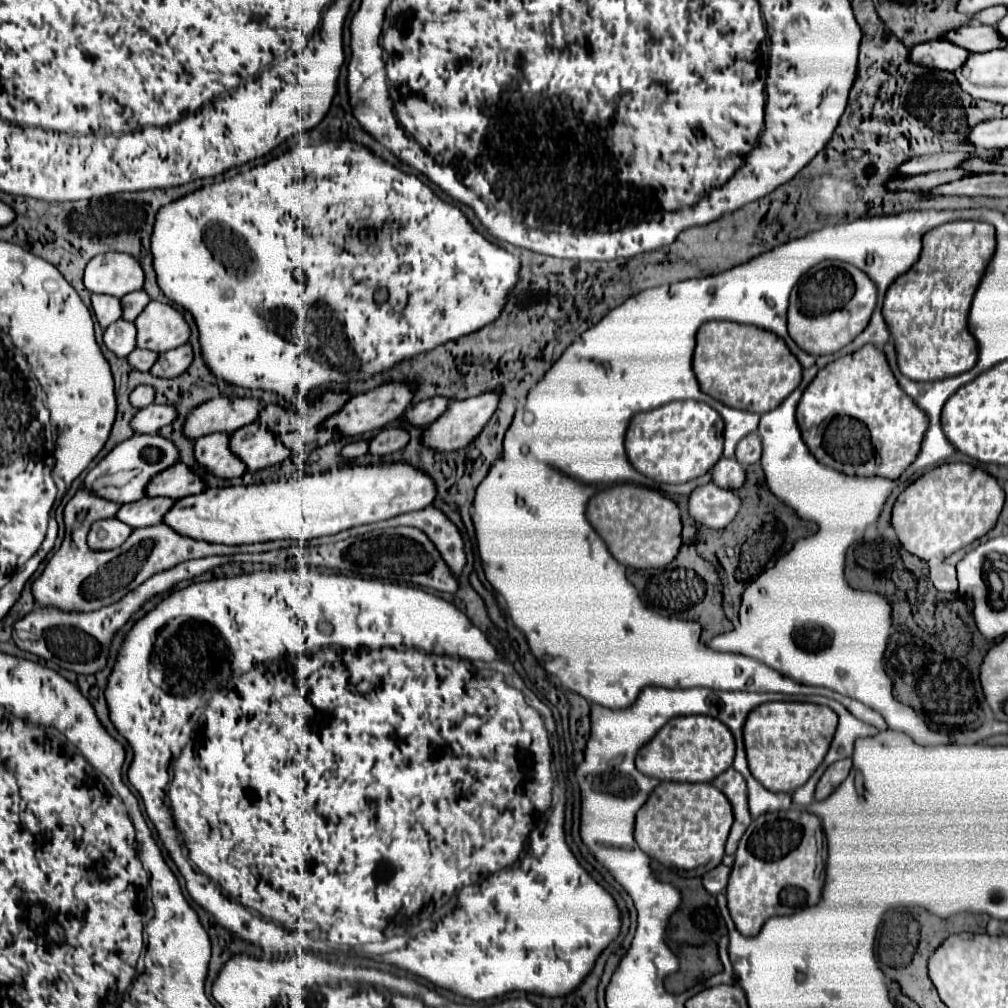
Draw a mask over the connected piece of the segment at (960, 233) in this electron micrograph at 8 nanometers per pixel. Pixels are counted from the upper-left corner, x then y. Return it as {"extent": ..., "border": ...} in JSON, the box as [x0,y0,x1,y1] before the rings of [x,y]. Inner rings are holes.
{"extent":[883,222,995,380],"border":[[[987,222],[941,224],[925,234],[921,256],[909,272],[889,286],[883,318],[895,342],[897,366],[909,380],[941,380],[975,366],[977,342],[967,330],[967,316],[995,244],[995,228]]]}

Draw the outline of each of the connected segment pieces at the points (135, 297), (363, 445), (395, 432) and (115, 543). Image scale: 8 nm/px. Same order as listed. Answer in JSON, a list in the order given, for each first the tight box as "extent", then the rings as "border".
[{"extent":[121,290,151,322],"border":[[[137,290],[137,292],[125,294],[125,296],[121,298],[121,310],[123,310],[121,318],[133,322],[133,320],[143,312],[143,308],[147,306],[149,300],[151,300],[151,298],[145,294],[145,290]]]},{"extent":[341,440,367,460],"border":[[[355,440],[351,444],[345,444],[341,448],[341,456],[345,460],[355,460],[355,458],[361,458],[367,454],[367,440]]]},{"extent":[369,428,409,456],"border":[[[389,428],[389,430],[379,430],[371,440],[369,440],[369,454],[371,456],[387,456],[397,450],[401,450],[409,442],[409,434],[401,428]]]},{"extent":[89,518,131,550],"border":[[[117,518],[99,520],[89,530],[89,548],[91,550],[113,550],[119,548],[131,534],[131,528]]]}]

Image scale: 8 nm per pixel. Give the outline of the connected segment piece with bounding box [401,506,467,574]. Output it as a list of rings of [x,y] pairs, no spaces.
[[[427,506],[417,512],[401,514],[401,526],[413,526],[413,528],[423,530],[441,552],[441,558],[445,560],[449,570],[453,574],[461,574],[467,562],[465,552],[463,552],[463,538],[443,512],[439,512],[433,506]]]

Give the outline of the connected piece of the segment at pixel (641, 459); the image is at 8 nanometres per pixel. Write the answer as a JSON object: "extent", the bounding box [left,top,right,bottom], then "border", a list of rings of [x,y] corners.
{"extent":[625,402,723,484],"border":[[[669,402],[651,412],[635,414],[625,436],[631,466],[661,484],[683,484],[707,474],[723,454],[723,420],[705,402]]]}

